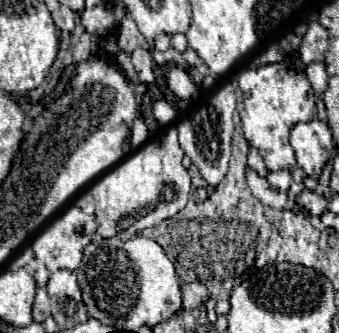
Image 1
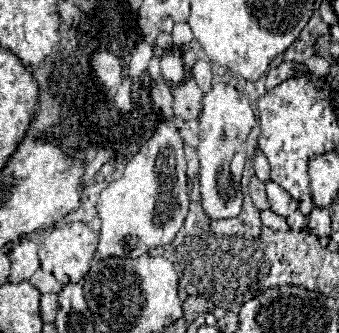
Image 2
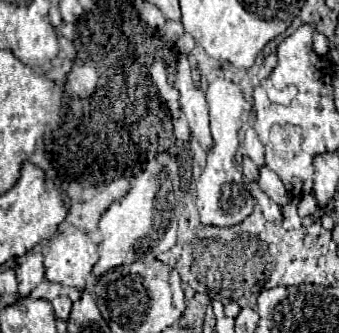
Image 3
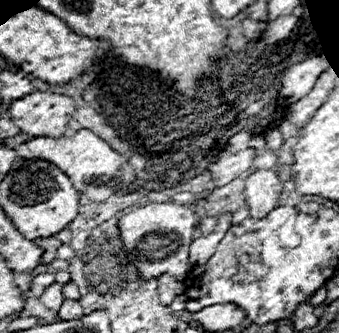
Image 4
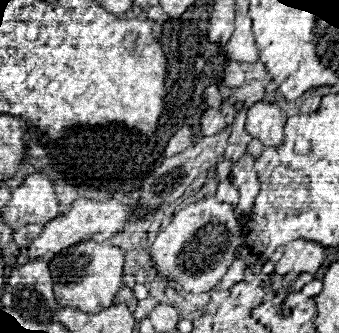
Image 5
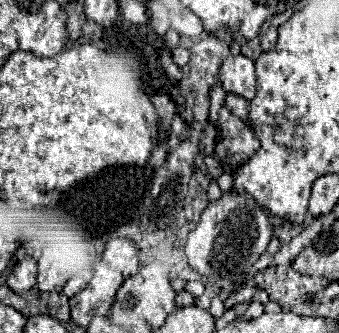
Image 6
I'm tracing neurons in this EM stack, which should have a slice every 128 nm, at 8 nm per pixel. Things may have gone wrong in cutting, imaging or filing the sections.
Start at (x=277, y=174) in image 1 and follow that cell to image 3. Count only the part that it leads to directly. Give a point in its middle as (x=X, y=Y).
(x=269, y=182)

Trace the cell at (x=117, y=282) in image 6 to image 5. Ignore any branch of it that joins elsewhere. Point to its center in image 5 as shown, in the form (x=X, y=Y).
(x=98, y=222)

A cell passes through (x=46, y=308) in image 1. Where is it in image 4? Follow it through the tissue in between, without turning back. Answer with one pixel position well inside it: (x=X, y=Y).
(x=6, y=129)

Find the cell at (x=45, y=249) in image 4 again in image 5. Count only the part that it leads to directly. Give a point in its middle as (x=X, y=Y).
(x=126, y=296)

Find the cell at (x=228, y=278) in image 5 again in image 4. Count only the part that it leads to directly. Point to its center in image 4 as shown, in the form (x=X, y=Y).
(x=169, y=288)

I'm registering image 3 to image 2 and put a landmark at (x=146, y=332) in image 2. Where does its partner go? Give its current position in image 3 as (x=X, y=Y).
(x=156, y=332)

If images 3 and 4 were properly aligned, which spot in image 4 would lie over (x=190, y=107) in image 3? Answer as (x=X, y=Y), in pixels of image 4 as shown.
(x=232, y=160)

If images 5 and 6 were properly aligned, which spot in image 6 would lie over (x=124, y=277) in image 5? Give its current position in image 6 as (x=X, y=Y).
(x=178, y=286)

